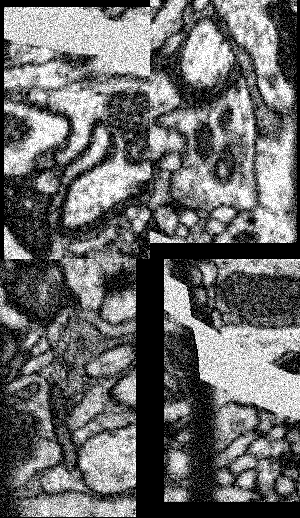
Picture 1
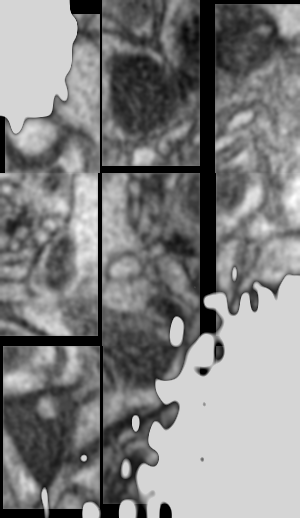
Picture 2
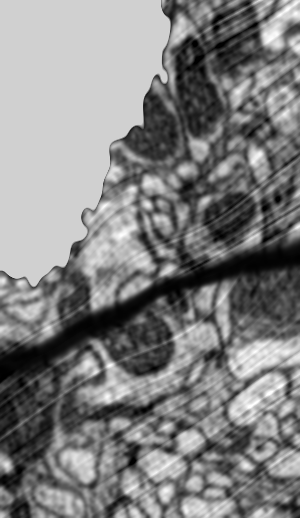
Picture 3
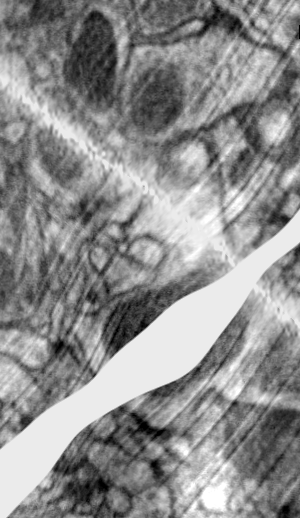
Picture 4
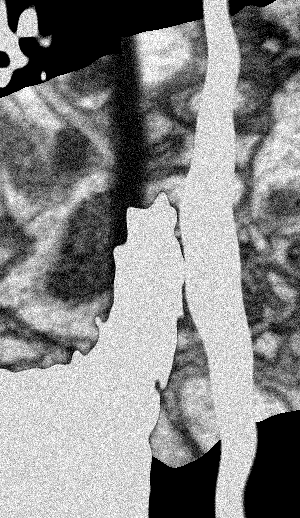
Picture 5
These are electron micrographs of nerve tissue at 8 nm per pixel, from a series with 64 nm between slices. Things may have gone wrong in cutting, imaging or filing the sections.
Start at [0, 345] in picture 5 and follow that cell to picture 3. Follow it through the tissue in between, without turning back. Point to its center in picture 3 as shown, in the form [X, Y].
[200, 405]

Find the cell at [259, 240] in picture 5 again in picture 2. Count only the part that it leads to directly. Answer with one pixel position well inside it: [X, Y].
[183, 131]

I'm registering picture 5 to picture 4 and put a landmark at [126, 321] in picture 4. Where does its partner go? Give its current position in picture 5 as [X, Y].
[92, 274]

